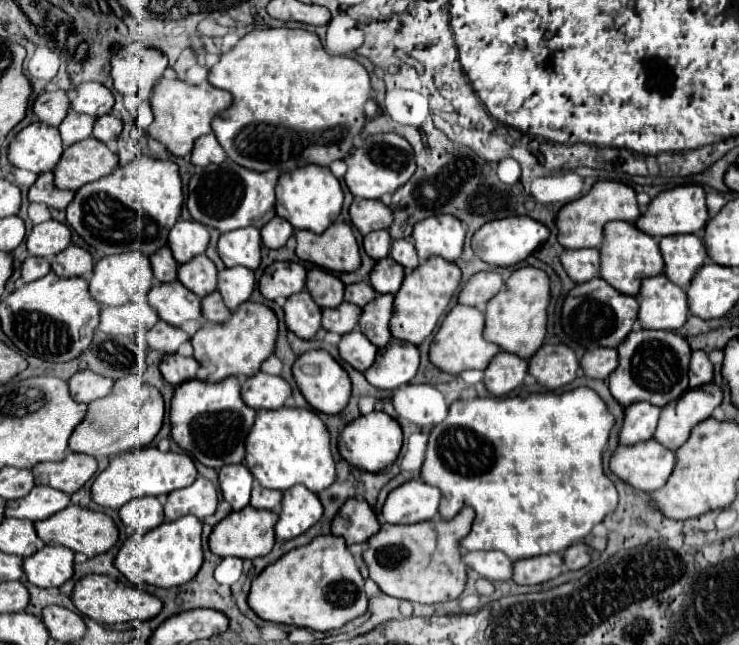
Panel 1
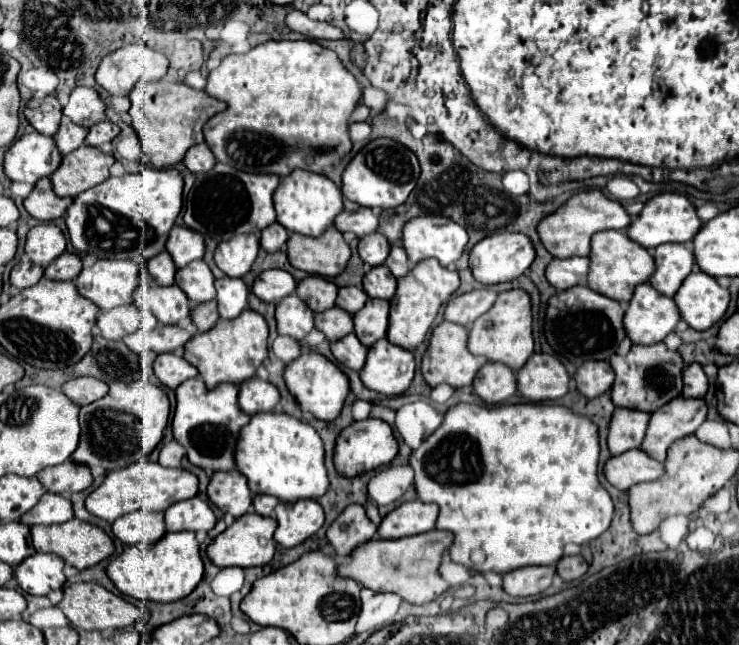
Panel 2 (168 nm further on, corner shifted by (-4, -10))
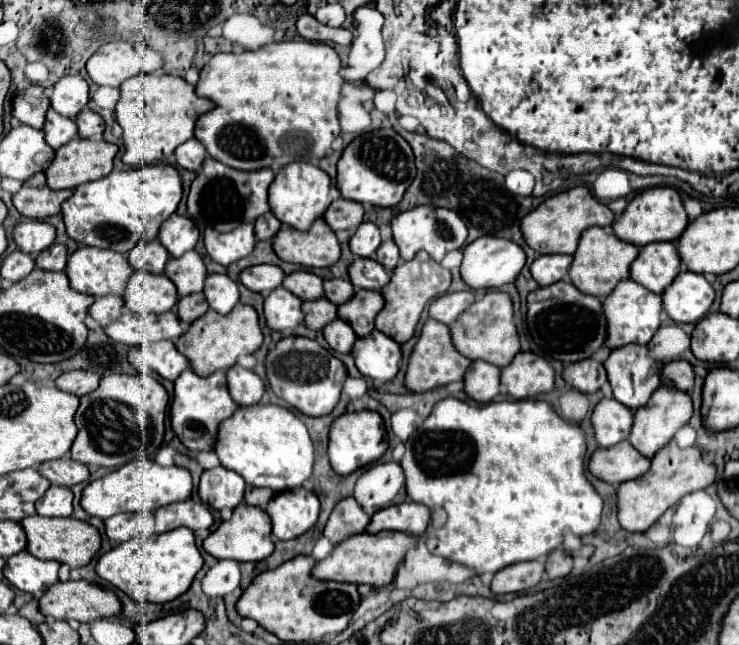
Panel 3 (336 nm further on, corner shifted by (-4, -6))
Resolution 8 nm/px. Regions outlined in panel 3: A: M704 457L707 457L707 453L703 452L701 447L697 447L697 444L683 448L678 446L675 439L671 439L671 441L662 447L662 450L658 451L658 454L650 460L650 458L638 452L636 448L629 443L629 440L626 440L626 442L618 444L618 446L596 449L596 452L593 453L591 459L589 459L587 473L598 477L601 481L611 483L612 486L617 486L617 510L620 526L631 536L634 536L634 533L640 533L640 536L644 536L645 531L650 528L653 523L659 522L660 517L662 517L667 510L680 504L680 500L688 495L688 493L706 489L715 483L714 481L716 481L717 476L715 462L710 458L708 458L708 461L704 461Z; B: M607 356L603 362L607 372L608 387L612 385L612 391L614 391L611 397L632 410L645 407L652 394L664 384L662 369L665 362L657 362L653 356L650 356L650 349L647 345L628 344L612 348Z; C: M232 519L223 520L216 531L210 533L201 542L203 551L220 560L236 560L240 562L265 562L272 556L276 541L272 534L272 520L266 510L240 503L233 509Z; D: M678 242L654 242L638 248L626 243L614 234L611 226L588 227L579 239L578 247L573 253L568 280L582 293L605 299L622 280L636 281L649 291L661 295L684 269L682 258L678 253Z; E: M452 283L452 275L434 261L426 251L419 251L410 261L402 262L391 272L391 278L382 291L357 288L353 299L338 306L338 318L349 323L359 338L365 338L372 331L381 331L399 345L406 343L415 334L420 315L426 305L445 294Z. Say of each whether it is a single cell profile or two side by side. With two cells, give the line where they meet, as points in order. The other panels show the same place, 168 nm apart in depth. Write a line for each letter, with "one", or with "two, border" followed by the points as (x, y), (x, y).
A: two, border (651, 460), (649, 469), (644, 474), (638, 478), (625, 480), (617, 486)
B: one
C: one
D: two, border (639, 248), (638, 254), (629, 266), (630, 278)
E: two, border (381, 292), (384, 303), (382, 310), (374, 319), (375, 329)

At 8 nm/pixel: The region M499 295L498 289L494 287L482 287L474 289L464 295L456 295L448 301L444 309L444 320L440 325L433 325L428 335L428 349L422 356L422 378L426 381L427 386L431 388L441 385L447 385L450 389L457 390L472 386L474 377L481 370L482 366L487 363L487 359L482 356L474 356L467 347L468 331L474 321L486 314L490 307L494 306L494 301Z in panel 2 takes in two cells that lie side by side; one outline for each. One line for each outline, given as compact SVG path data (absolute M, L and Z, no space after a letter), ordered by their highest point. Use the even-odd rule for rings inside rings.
M482 287L474 289L464 295L456 295L448 301L444 309L444 320L456 323L462 327L471 328L474 321L486 314L499 295L498 289L494 287Z
M443 320L440 325L433 325L428 335L428 349L422 356L422 378L426 381L427 386L431 388L441 385L447 385L450 389L457 390L472 386L474 377L481 370L482 366L487 363L487 359L482 356L474 356L467 347L469 328L462 327L456 323L449 323Z

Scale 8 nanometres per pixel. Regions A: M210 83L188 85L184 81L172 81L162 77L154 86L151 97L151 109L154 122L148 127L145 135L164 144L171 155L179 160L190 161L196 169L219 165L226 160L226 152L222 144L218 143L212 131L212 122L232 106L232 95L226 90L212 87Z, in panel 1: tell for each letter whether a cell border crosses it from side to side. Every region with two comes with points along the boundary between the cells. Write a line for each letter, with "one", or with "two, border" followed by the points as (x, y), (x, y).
A: two, border (213, 132), (203, 134), (193, 143), (190, 160)

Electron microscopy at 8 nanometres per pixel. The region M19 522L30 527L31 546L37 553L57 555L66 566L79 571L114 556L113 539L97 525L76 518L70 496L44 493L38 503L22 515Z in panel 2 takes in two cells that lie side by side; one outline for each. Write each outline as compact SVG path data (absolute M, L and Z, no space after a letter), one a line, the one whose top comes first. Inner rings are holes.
M44 493L38 503L29 509L19 522L28 527L66 523L75 516L70 496L59 493Z
M74 516L66 523L56 525L37 525L30 527L31 546L37 553L57 555L66 566L86 570L96 563L114 556L113 539L97 525L81 521Z

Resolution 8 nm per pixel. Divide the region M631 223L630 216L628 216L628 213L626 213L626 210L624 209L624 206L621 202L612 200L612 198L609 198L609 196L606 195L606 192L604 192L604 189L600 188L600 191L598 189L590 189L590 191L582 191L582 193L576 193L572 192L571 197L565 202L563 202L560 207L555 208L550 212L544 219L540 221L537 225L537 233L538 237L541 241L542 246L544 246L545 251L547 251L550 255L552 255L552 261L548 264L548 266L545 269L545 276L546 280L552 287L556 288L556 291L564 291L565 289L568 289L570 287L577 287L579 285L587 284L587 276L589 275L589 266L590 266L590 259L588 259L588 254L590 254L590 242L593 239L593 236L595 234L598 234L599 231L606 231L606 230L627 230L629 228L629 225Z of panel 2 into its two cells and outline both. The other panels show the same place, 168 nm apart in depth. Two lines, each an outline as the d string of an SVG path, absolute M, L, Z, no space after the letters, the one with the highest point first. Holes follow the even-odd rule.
M590 189L582 193L572 192L571 197L555 208L537 225L538 237L552 258L569 259L570 257L587 257L590 254L590 242L599 231L627 230L631 223L621 202L612 200L604 189Z
M588 257L553 258L545 269L546 280L557 292L587 284L589 266Z

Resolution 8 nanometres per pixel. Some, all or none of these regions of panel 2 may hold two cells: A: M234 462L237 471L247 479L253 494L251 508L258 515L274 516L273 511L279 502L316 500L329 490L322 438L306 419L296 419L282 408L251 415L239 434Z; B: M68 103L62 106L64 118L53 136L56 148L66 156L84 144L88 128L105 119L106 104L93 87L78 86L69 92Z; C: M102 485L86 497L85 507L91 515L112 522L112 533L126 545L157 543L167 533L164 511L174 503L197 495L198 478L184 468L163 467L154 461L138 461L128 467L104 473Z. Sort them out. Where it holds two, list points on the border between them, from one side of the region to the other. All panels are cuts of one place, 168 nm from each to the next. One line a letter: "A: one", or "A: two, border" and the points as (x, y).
A: two, border (253, 494), (272, 494), (279, 501)
B: two, border (64, 117), (76, 123), (87, 128)
C: two, border (163, 512), (140, 509), (132, 510), (119, 516), (112, 522)

